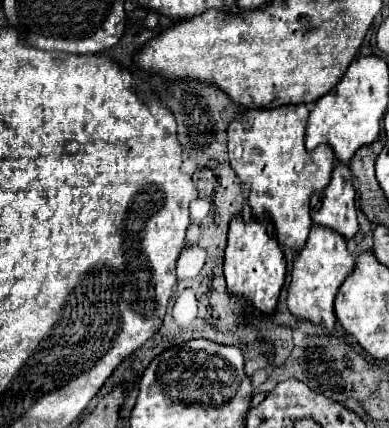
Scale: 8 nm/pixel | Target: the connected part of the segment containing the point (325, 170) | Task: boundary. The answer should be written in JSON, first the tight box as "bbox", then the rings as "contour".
{"bbox":[227,104,335,252],"contour":[[[303,104],[279,106],[273,110],[251,110],[239,114],[231,128],[227,128],[229,140],[229,164],[237,178],[249,186],[249,204],[255,216],[267,214],[275,226],[279,238],[287,238],[287,248],[293,252],[305,246],[307,234],[313,226],[309,198],[313,192],[321,192],[329,180],[335,164],[335,154],[327,144],[307,152],[305,150],[305,126],[309,108]]]}

